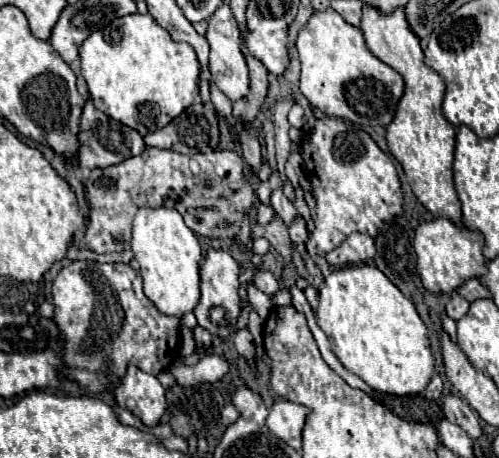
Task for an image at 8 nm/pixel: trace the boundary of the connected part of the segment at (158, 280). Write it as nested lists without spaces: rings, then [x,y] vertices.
[[[141,207],[133,221],[131,249],[141,265],[145,295],[165,315],[183,317],[199,303],[199,261],[201,245],[197,235],[185,225],[179,211],[171,207]]]

